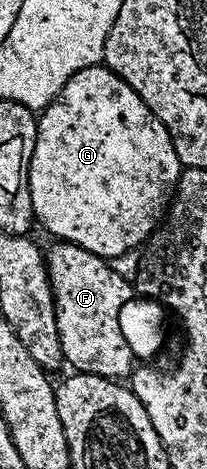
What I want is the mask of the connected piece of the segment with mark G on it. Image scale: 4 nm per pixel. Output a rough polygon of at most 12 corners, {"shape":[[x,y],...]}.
{"shape":[[106,66],[39,113],[32,214],[105,258],[139,249],[182,165]]}

